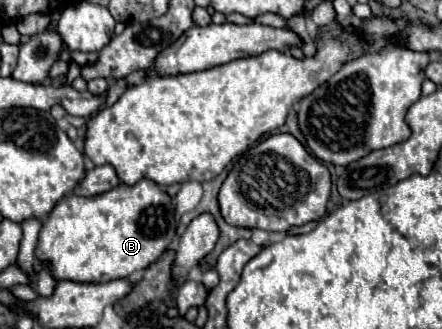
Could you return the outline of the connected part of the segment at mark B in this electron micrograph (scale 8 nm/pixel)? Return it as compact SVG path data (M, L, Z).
M140 179L136 185L120 183L94 197L66 195L60 199L42 223L34 255L48 265L56 281L106 283L152 265L172 243L176 225L178 217L174 215L170 195L154 181Z

